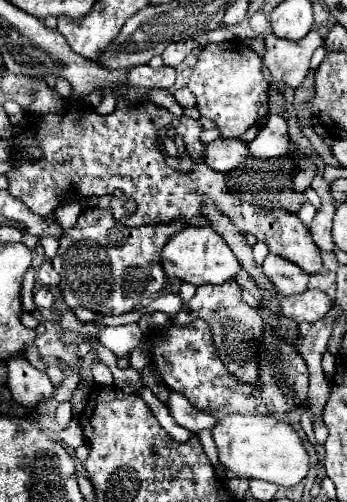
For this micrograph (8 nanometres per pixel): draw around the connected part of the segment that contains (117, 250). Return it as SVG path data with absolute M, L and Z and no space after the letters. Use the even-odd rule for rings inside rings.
M96 207L96 209L84 211L78 217L76 225L60 235L60 249L58 249L56 257L52 259L52 267L60 275L60 291L64 295L64 303L70 309L84 307L84 309L100 311L106 315L120 315L120 313L132 311L144 299L158 293L166 285L168 277L160 265L160 251L162 251L164 243L170 239L170 235L182 227L184 227L184 223L174 221L168 225L142 225L136 229L128 229L126 225L118 223L112 217L110 209Z

